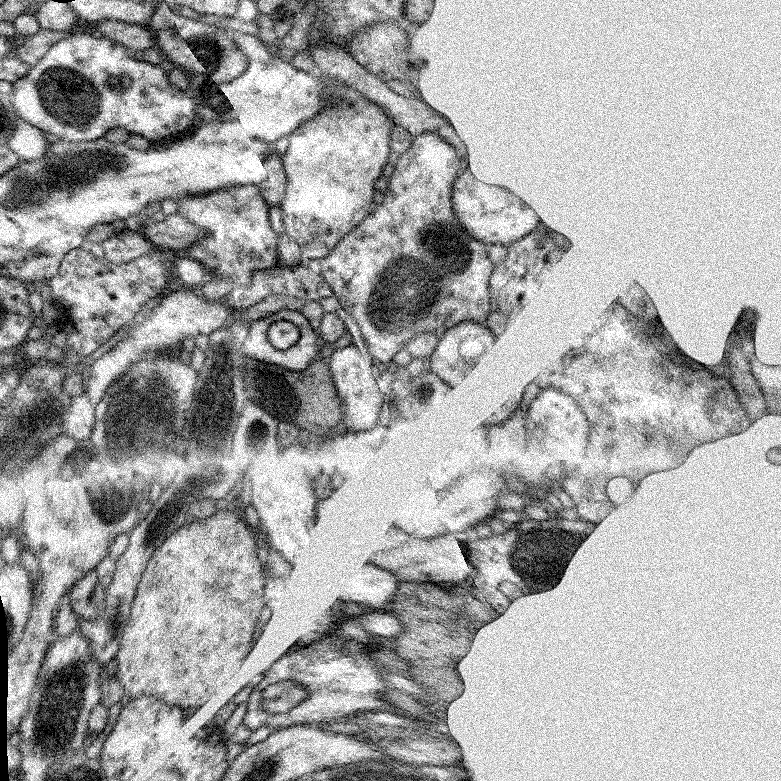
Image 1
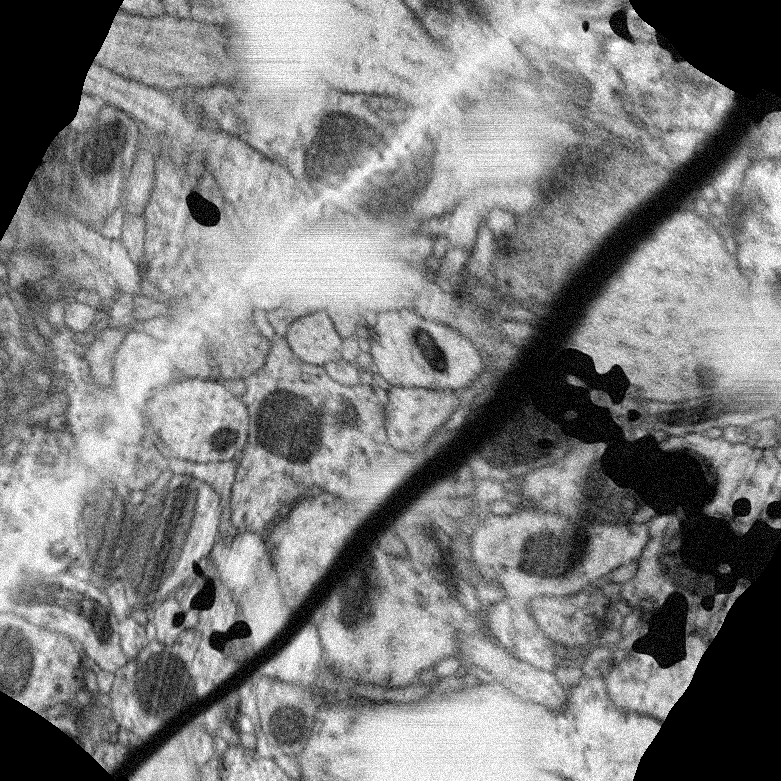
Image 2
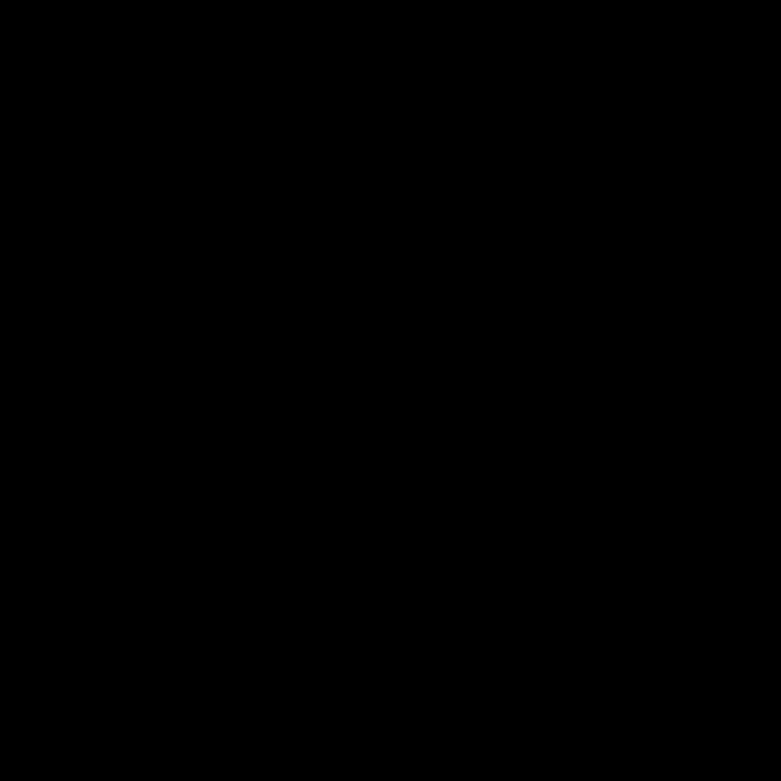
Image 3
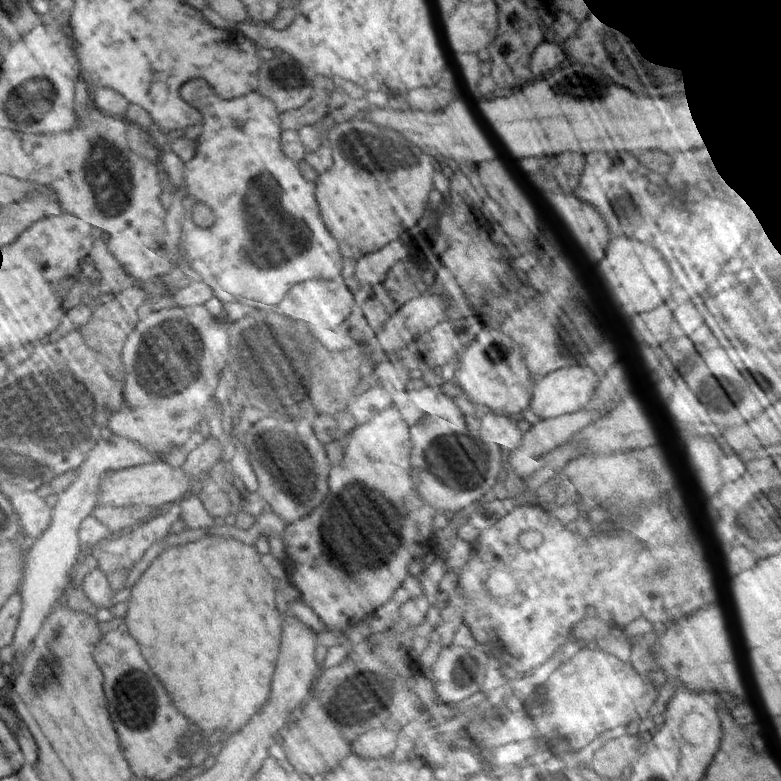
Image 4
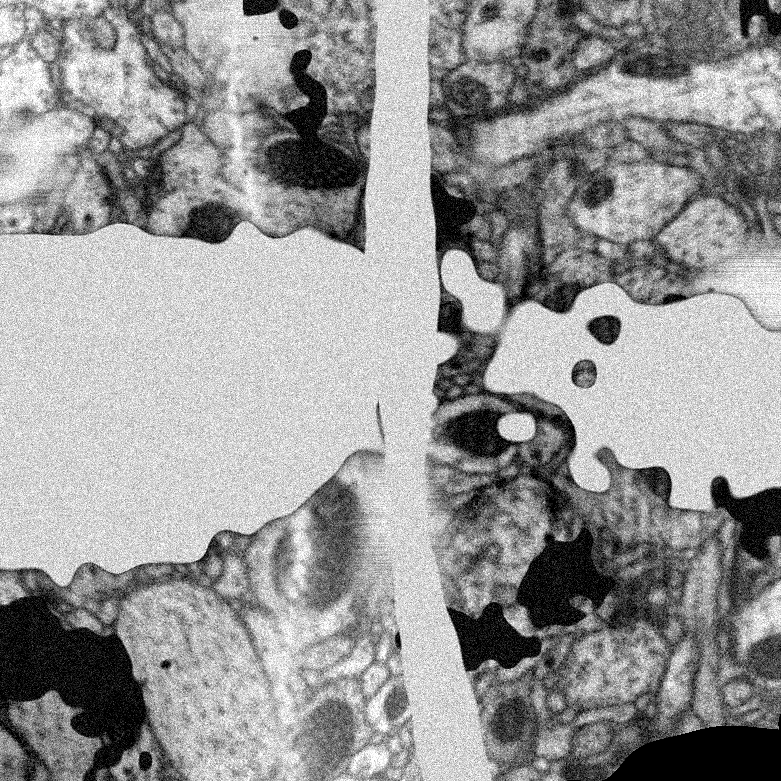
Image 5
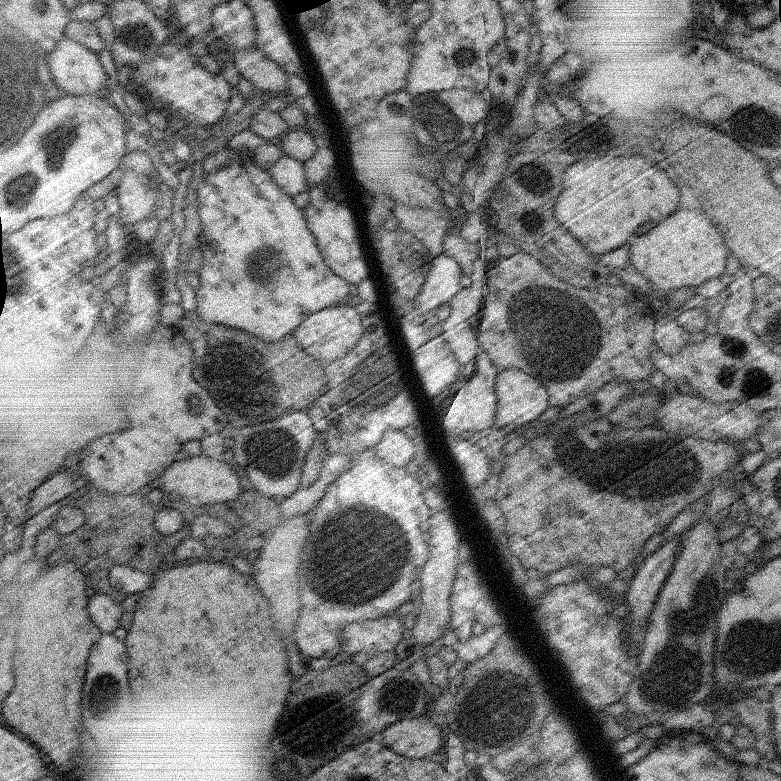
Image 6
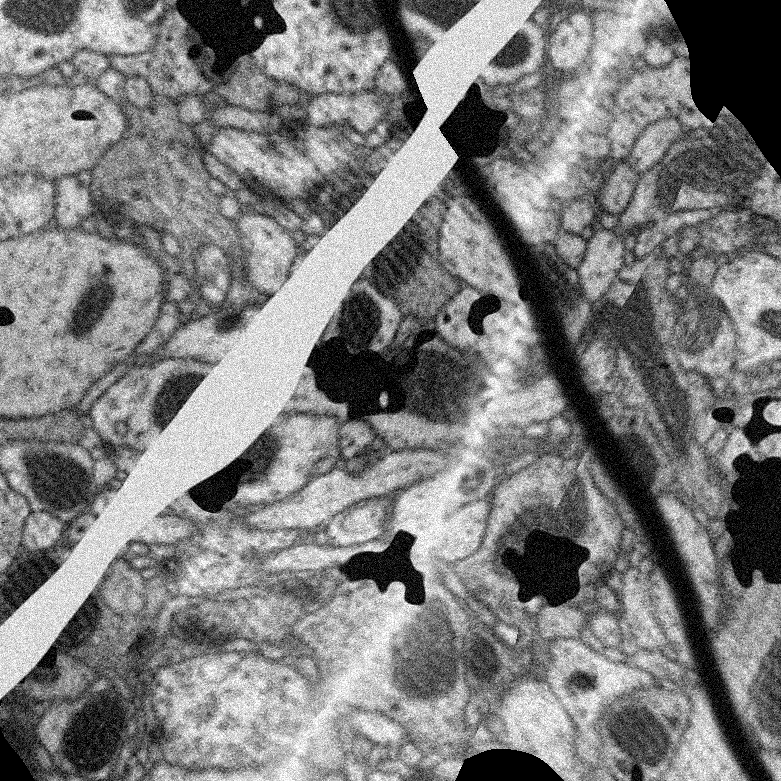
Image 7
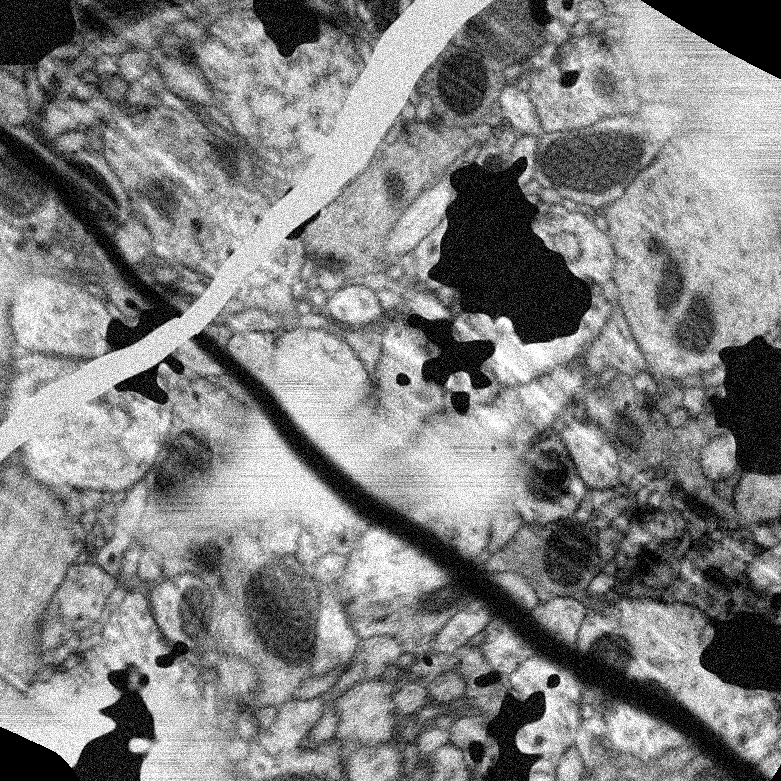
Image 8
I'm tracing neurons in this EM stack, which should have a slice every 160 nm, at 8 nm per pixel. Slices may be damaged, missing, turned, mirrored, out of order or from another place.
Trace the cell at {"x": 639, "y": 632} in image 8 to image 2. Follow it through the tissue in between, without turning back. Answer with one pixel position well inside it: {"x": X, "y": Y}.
{"x": 674, "y": 684}

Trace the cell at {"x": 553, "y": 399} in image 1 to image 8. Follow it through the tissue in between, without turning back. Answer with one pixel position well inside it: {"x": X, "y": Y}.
{"x": 252, "y": 355}

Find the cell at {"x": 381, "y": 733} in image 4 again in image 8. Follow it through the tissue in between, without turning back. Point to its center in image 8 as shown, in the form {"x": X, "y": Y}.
{"x": 517, "y": 105}

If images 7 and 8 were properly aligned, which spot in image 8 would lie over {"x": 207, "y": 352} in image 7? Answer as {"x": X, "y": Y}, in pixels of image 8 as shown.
{"x": 570, "y": 348}

